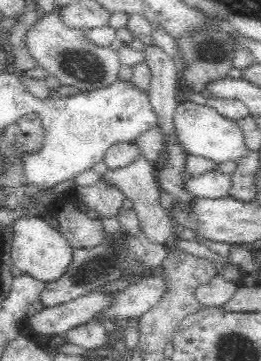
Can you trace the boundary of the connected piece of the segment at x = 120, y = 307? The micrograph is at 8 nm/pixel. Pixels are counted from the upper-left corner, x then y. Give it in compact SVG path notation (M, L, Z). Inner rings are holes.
M159 276L145 277L114 294L112 304L94 320L109 320L114 323L139 319L151 311L166 294L166 280Z

